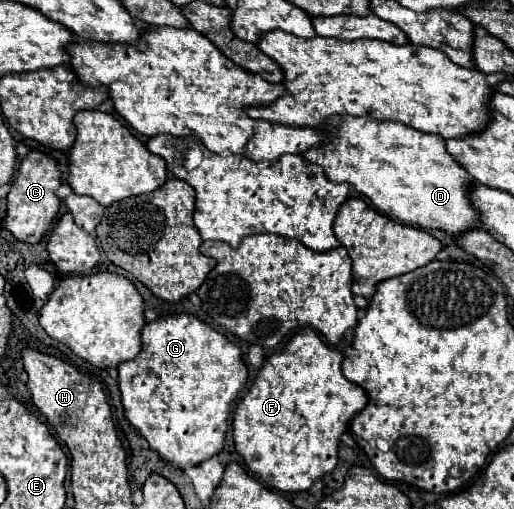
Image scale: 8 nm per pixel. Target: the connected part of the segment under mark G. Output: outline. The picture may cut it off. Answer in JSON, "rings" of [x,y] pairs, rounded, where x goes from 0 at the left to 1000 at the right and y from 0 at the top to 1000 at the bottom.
{"rings":[[[362,615],[284,635],[276,646],[272,694],[261,705],[230,717],[230,752],[237,756],[233,764],[245,823],[268,843],[276,859],[284,859],[300,886],[307,886],[331,914],[346,921],[358,921],[362,914],[389,914],[436,882],[444,815],[479,749],[482,725],[467,686],[405,639],[397,666],[397,635],[385,623]]]}

